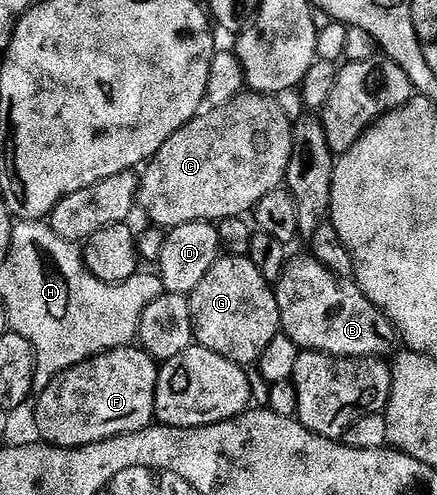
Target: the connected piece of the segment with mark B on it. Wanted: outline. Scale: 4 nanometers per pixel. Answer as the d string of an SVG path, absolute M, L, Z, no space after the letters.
M314 256L306 257L292 257L287 263L286 270L277 279L275 295L283 321L282 333L293 339L304 351L329 354L336 358L378 358L383 360L388 357L386 354L394 355L396 353L395 338L397 342L395 326L363 295L363 289L359 287L358 281L333 273Z

